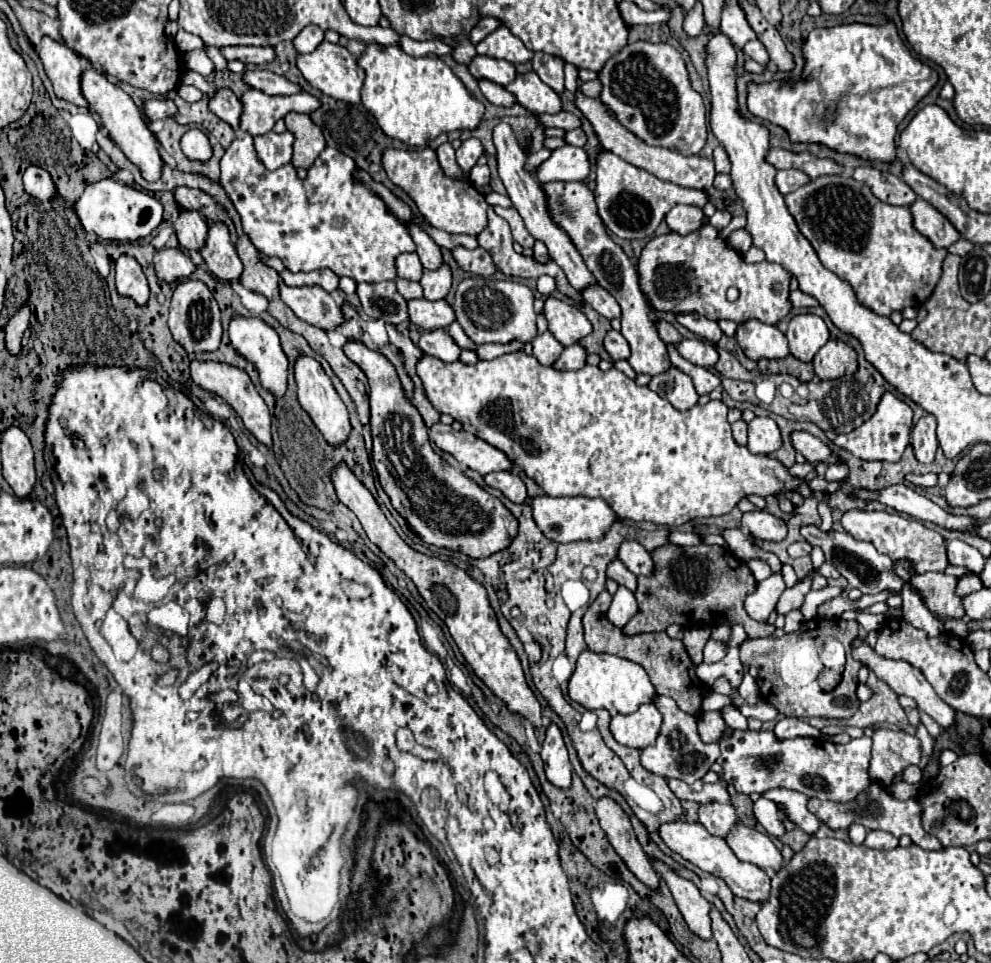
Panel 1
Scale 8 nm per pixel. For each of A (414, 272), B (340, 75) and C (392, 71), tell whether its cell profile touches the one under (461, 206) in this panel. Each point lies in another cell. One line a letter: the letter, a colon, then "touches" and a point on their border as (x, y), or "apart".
A: apart
B: apart
C: touches (419, 148)

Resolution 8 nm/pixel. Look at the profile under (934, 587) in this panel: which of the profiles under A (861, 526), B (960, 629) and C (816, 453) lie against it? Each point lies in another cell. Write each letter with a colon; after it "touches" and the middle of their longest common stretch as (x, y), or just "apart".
A: touches (928, 571)
B: touches (953, 617)
C: apart

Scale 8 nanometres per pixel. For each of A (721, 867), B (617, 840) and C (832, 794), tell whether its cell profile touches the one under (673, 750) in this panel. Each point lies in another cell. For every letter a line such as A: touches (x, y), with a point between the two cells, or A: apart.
A: apart
B: apart
C: touches (719, 751)

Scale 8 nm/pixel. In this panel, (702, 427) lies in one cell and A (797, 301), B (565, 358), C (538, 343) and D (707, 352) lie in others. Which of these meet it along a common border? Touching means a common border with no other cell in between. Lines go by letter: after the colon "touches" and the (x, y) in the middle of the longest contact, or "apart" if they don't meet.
A: apart
B: touches (568, 370)
C: touches (541, 363)
D: apart

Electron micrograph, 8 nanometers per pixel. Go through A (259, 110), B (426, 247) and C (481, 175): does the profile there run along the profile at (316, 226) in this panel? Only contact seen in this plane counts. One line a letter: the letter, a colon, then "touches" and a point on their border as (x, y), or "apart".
A: touches (247, 132)
B: touches (411, 237)
C: apart

